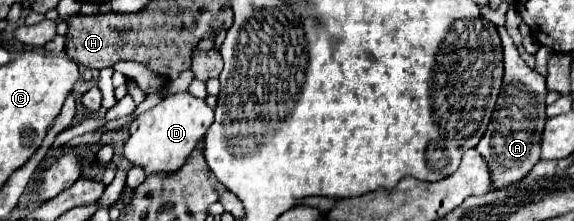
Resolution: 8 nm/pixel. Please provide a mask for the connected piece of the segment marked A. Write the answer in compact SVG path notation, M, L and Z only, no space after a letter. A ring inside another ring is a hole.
M497 27L497 31L503 45L505 75L489 127L475 149L485 157L485 161L491 167L493 187L505 187L509 183L523 179L531 171L531 167L539 161L539 139L545 125L547 87L545 87L545 77L535 69L529 69L527 63L521 59L507 29Z

